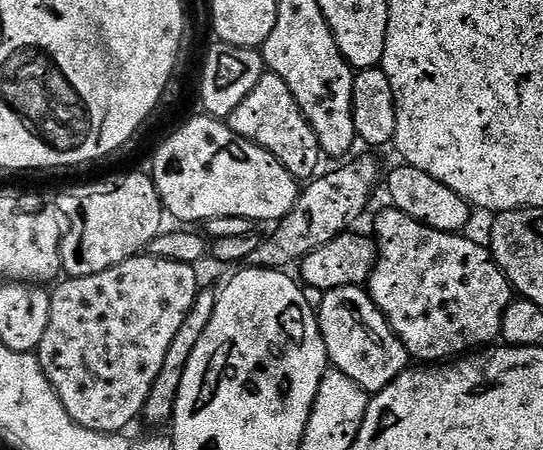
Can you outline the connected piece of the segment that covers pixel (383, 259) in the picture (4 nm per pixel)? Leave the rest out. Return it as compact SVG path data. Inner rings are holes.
M387 209L374 222L374 230L378 233L378 238L376 237L378 260L374 264L374 271L370 274L368 293L370 299L378 305L380 312L388 320L390 327L394 329L394 334L406 346L407 355L411 359L419 358L417 361L422 364L442 364L447 360L457 359L467 352L474 352L497 343L502 333L501 322L504 320L505 310L509 308L512 301L512 287L510 281L506 279L506 273L495 264L489 249L483 243L481 246L478 242L469 242L461 233L446 234L418 222L398 209Z

